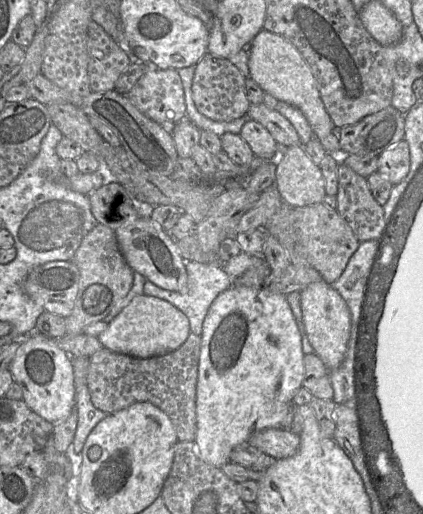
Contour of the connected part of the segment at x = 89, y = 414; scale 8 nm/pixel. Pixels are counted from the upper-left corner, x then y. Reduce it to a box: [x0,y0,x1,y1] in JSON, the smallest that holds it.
[73,384,107,452]

